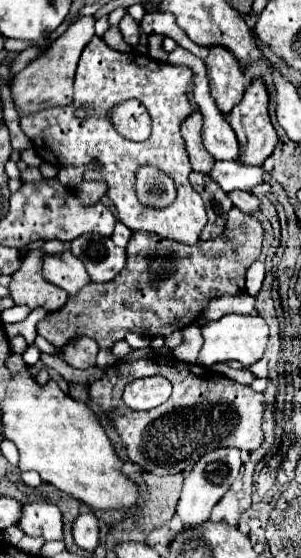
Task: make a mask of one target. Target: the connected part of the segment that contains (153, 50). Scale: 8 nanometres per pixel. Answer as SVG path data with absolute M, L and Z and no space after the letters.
M150 35L148 37L148 55L152 59L158 59L158 61L168 61L170 53L164 51L162 41L164 41L164 35Z

